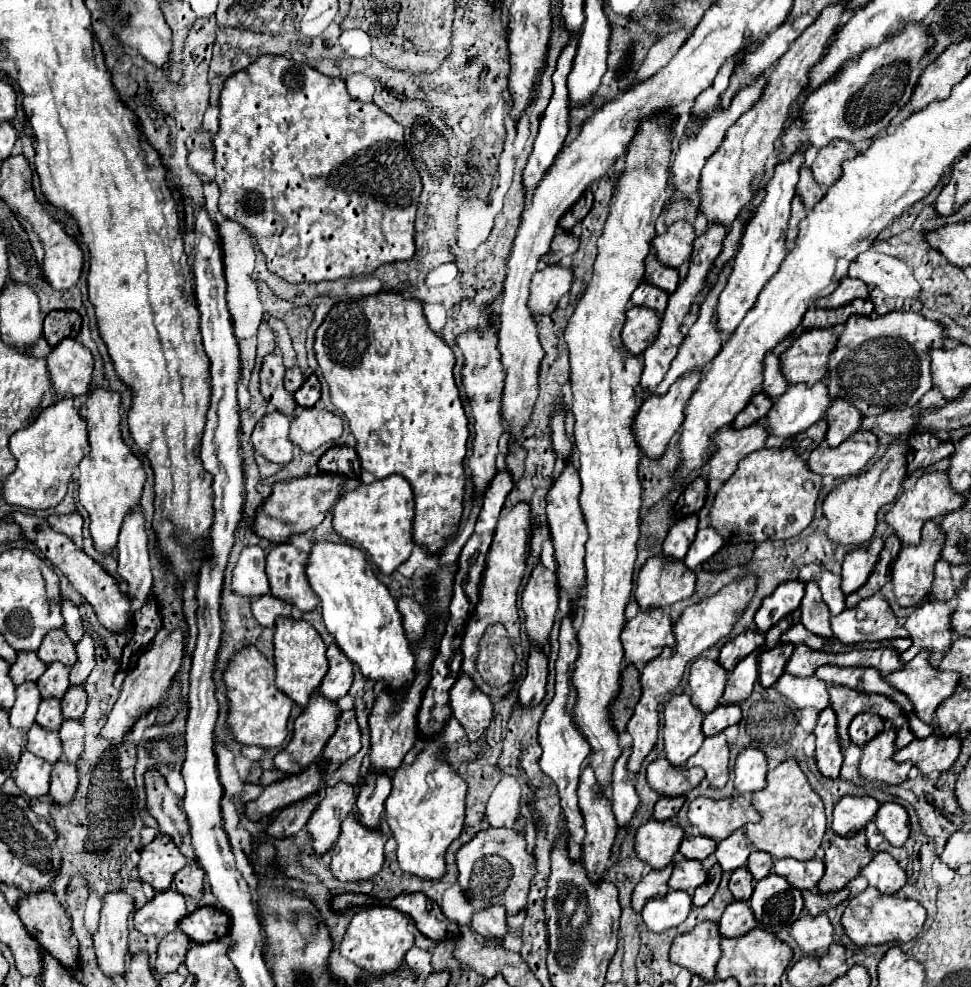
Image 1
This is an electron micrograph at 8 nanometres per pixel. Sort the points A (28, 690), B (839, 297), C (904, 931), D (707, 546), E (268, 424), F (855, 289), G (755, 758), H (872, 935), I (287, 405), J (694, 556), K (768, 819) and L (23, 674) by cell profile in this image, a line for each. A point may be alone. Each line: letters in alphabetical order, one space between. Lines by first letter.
A
B F
C H
D J
E
G
I
K
L

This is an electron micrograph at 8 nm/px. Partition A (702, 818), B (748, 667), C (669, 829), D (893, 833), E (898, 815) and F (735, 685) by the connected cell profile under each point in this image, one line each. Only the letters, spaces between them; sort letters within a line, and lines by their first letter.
A
B F
C
D E

